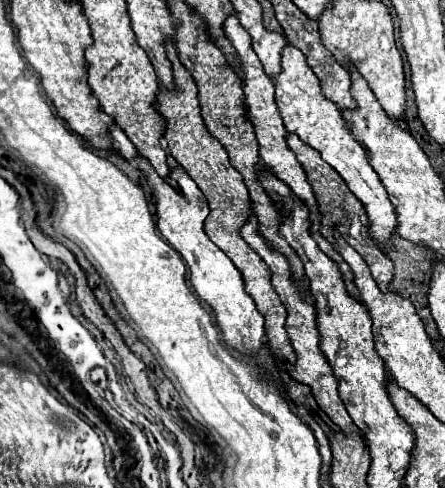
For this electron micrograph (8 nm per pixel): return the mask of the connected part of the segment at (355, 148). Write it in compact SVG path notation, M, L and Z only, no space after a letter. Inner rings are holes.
M287 44L281 52L281 72L275 74L271 82L275 86L275 100L281 118L285 122L285 128L297 134L305 144L315 148L327 160L327 164L339 172L339 176L345 180L349 190L363 202L365 212L371 220L369 230L375 236L375 240L379 240L381 244L389 244L389 236L397 226L395 208L393 204L389 204L387 192L377 172L371 168L363 146L345 128L341 110L321 92L321 82L317 74L309 68L305 54L293 44Z

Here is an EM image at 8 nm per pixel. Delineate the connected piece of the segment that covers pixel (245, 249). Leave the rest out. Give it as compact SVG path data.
M167 40L165 42L165 50L167 50L167 58L173 66L173 90L167 90L165 86L161 86L157 98L155 98L155 110L165 118L165 140L169 144L169 152L171 156L185 168L185 172L195 180L195 184L199 184L199 190L205 194L207 202L209 202L209 216L205 220L205 232L207 236L233 260L233 264L239 268L239 272L245 278L245 288L247 294L255 300L257 310L263 312L265 316L265 332L269 336L269 346L273 350L273 354L277 356L277 362L283 370L281 362L295 362L295 350L287 338L285 332L285 318L287 312L275 292L275 288L271 286L271 272L269 266L257 256L257 252L253 252L249 248L249 244L241 238L239 230L245 224L247 216L251 214L251 200L249 200L249 192L243 184L241 174L229 164L229 156L225 152L225 148L219 144L219 140L215 136L211 136L203 124L201 118L201 110L199 110L199 100L197 100L197 86L193 76L185 70L185 66L179 62L177 58L177 50L175 50L175 42Z

